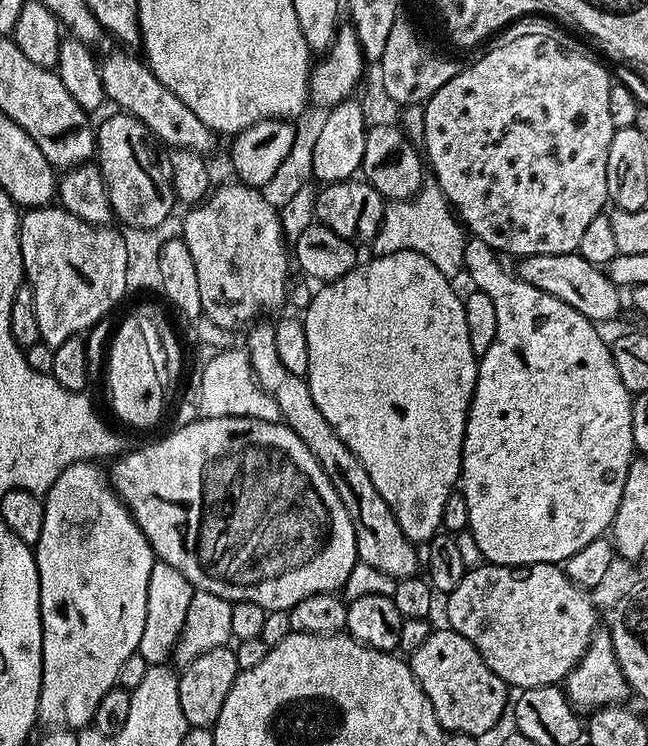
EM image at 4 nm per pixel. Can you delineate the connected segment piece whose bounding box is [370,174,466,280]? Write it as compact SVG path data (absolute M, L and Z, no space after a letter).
M425 175L424 184L411 200L389 201L384 207L382 226L371 243L376 256L390 253L416 252L437 266L444 277L454 280L460 272L466 254L465 229L453 214L451 205L435 176Z

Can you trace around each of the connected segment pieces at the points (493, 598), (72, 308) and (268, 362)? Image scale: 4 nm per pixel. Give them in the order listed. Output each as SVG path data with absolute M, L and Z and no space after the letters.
M480 562L480 565L469 567L464 573L462 582L458 582L458 586L453 592L447 593L448 600L448 620L447 627L452 628L458 634L462 634L462 638L466 638L478 650L478 654L482 654L482 658L486 662L486 666L490 666L490 670L494 670L494 674L498 674L498 678L502 678L505 684L516 690L526 688L537 688L538 686L546 686L547 684L559 685L568 679L568 675L574 670L574 666L582 658L582 654L588 648L589 642L592 640L592 633L597 631L596 624L596 608L592 605L592 600L585 589L580 588L573 582L560 564L530 564L527 566L513 566L510 564L490 564Z
M45 206L43 208L29 208L20 216L20 249L22 250L22 262L24 263L24 274L26 282L32 287L34 294L34 306L38 314L38 330L40 331L41 341L49 344L50 347L56 348L62 342L66 342L66 338L77 334L87 333L87 328L91 324L96 324L120 299L129 291L126 282L127 270L127 250L126 242L123 235L119 231L115 232L115 227L101 226L91 224L90 222L82 222L82 218L78 218L74 214L70 214L66 209L59 206Z
M257 319L247 329L249 332L246 349L253 374L262 390L278 404L280 420L287 424L290 430L294 430L294 434L298 434L302 442L306 442L306 450L314 454L318 466L322 466L326 478L330 478L330 486L334 486L338 498L342 498L342 506L346 506L346 514L350 514L350 522L354 526L357 561L366 566L374 566L374 570L396 580L417 575L419 568L416 567L419 564L421 567L422 564L421 557L420 560L416 557L417 545L408 540L406 534L402 534L398 518L394 518L386 498L382 498L374 482L370 482L366 466L362 466L362 462L353 454L350 446L346 446L346 442L338 438L334 426L326 422L322 410L318 410L317 404L314 403L314 394L310 394L307 379L298 374L290 374L290 370L286 370L286 366L279 361L274 343L275 323L271 319L264 319Z

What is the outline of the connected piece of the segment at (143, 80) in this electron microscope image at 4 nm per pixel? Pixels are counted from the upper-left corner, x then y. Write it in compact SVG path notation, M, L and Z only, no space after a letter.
M120 50L124 52L112 52L100 64L100 77L102 78L102 90L105 97L109 101L116 103L115 107L119 111L127 112L129 116L138 118L138 122L142 122L148 127L149 133L157 141L160 140L164 144L169 144L169 149L184 148L188 152L199 152L208 154L208 151L215 146L218 140L217 133L206 126L206 122L202 122L202 118L198 118L198 114L194 114L194 110L190 110L190 106L186 106L186 102L182 102L182 98L178 98L178 94L174 94L174 90L170 90L166 86L162 86L162 82L158 82L158 78L148 69L147 63L139 55L131 56L131 51Z

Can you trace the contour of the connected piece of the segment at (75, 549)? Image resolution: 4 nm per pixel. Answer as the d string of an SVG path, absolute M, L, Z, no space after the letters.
M79 460L77 464L66 466L62 474L49 486L44 501L44 521L42 522L42 538L34 546L36 569L40 579L40 629L42 630L42 686L38 698L38 720L41 725L53 728L70 728L84 730L94 718L94 710L98 710L98 702L102 702L102 694L117 687L118 670L122 670L122 662L136 652L138 642L142 638L142 626L146 626L146 586L150 586L150 570L154 563L154 553L146 534L136 525L136 519L128 511L123 500L116 494L116 489L104 477L99 463Z

